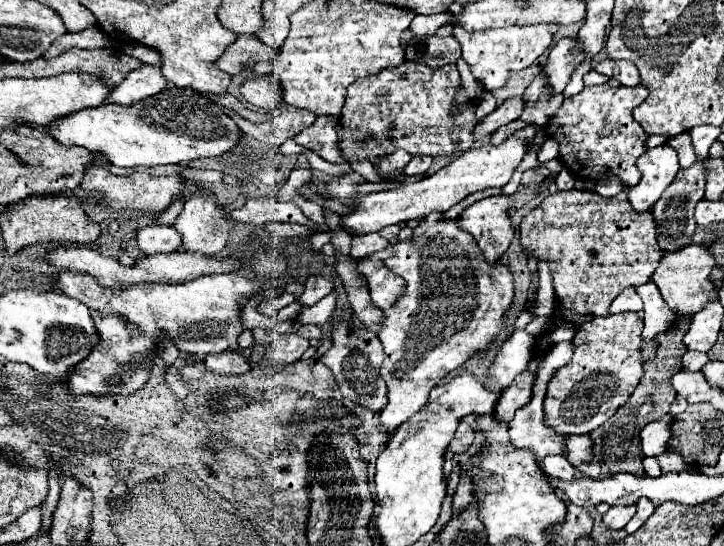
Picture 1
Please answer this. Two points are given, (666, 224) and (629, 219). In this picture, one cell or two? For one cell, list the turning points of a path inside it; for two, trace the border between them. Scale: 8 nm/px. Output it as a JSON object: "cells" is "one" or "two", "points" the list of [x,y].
{"cells":"two","points":[[650,211],[652,212],[655,221],[657,242],[658,245],[661,247],[661,250],[664,252],[664,254]]}

